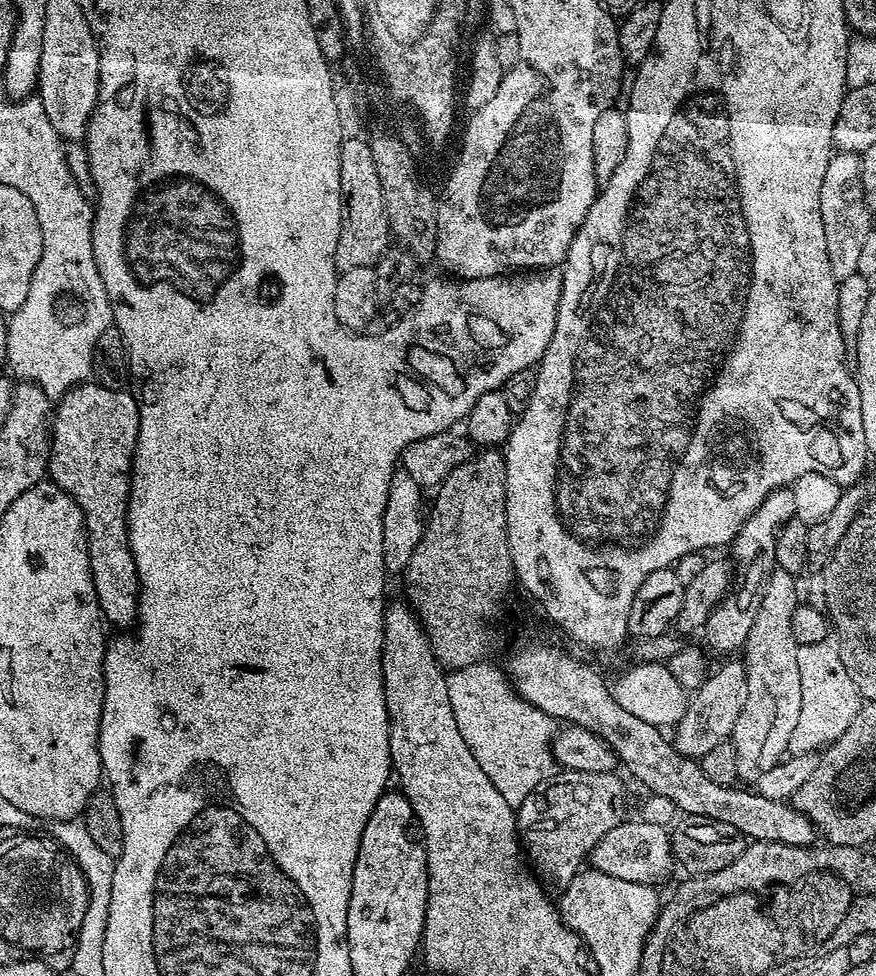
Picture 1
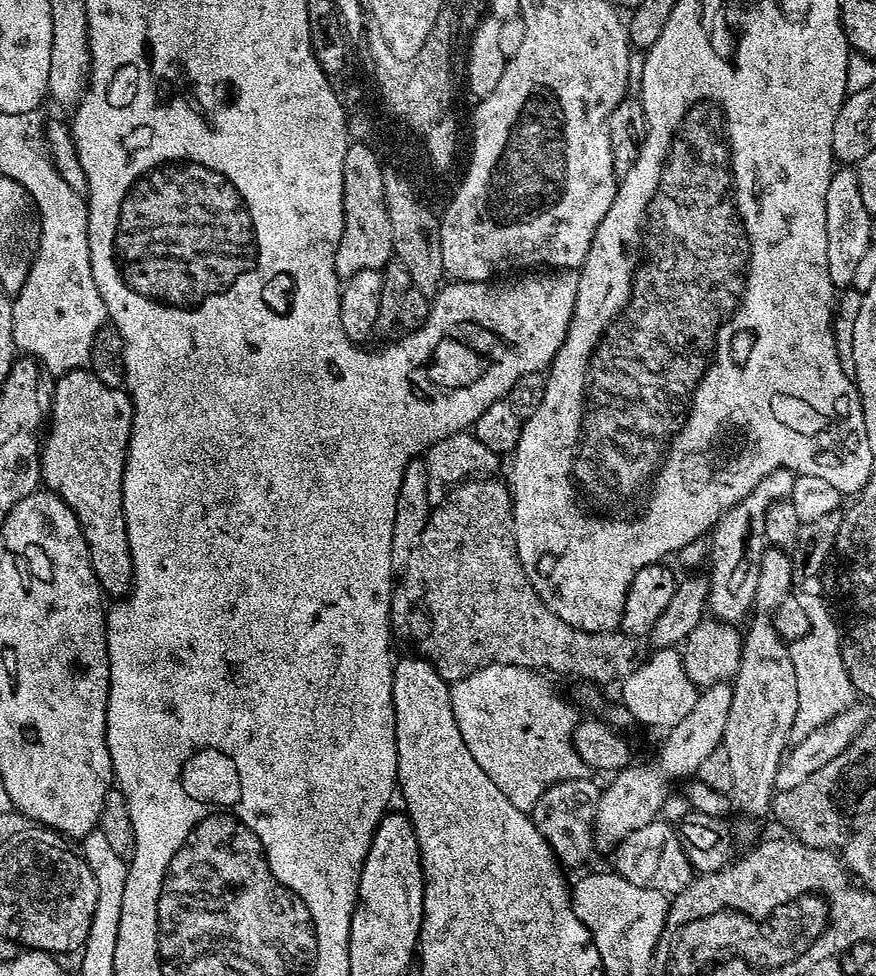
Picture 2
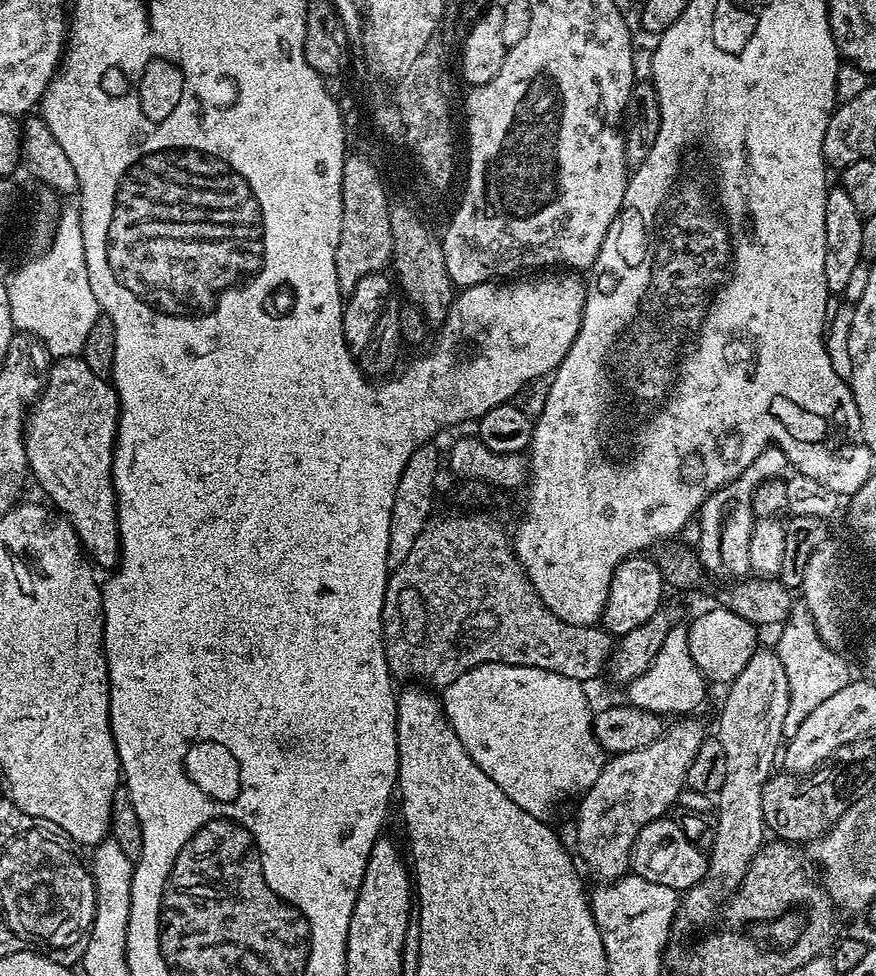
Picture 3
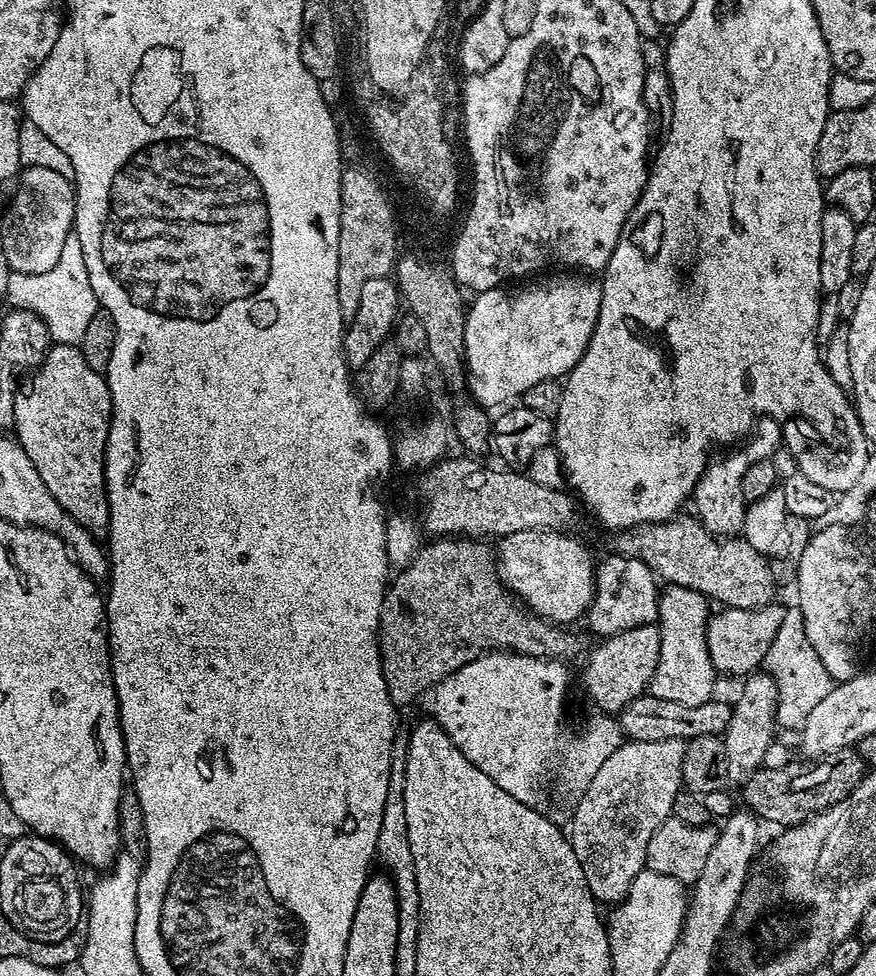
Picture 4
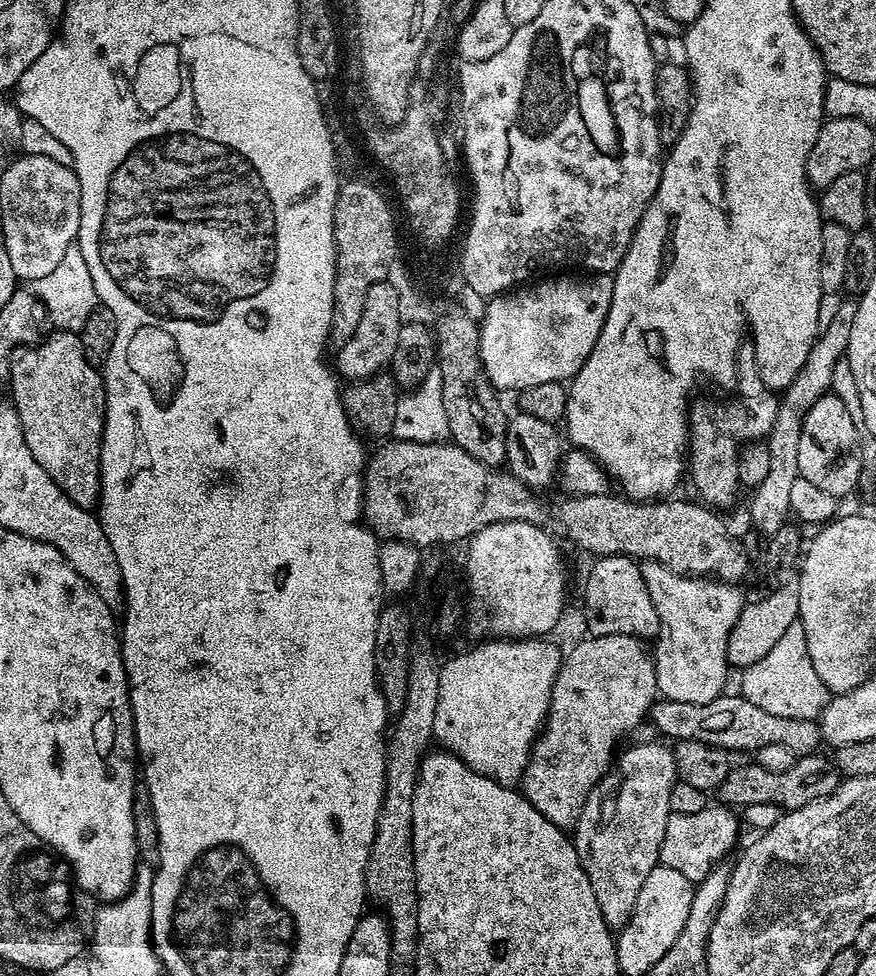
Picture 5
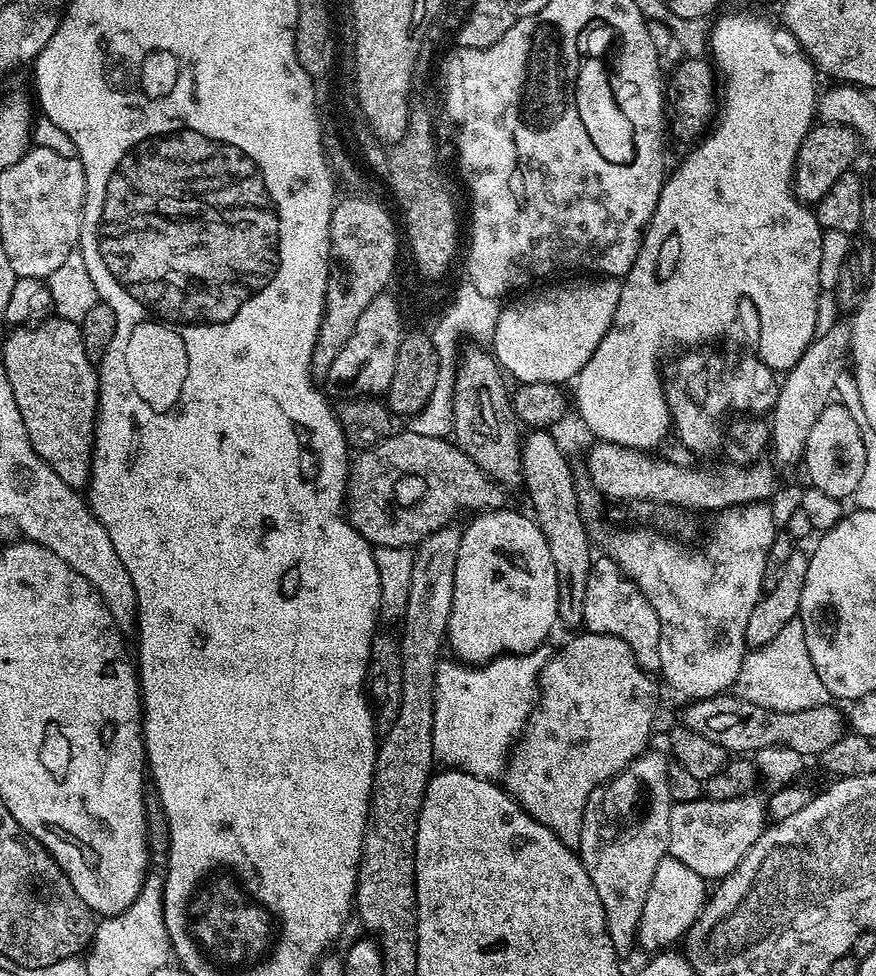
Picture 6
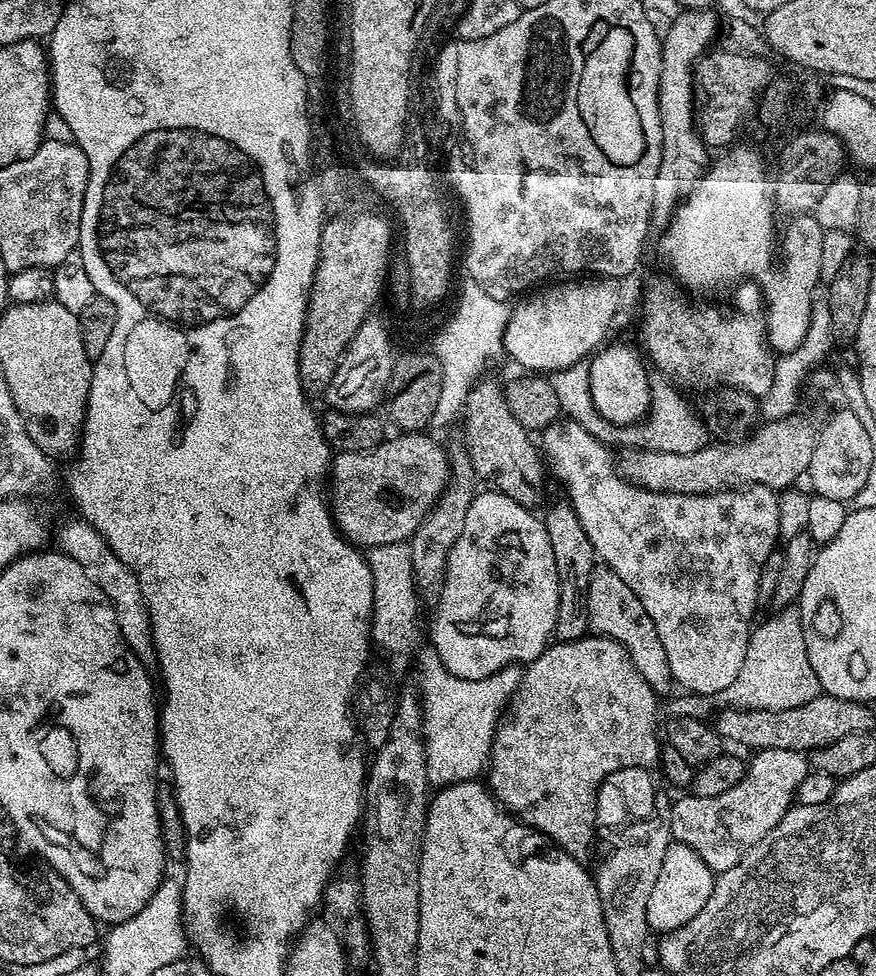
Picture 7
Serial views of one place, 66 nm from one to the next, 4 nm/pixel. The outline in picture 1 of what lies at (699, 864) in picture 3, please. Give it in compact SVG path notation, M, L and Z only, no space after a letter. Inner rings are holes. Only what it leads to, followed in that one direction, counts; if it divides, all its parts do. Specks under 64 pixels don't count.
M639 818L625 819L614 826L594 846L590 857L591 867L597 868L602 874L610 874L610 878L622 878L622 882L638 882L660 886L660 883L674 869L672 855L672 837L668 828L654 826Z

